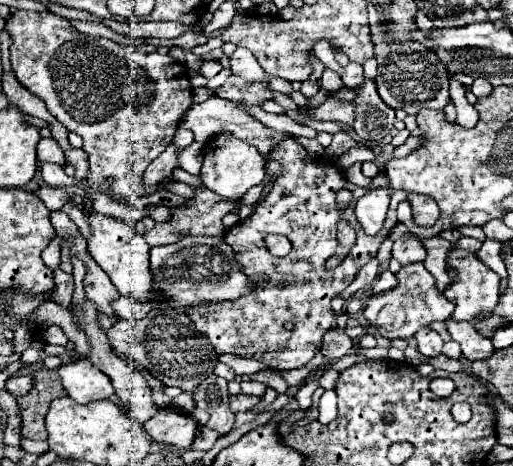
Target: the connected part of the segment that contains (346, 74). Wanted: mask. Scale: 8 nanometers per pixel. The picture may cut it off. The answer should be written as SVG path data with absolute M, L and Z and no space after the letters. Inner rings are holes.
M349 62L343 70L339 70L338 73L345 87L349 89L355 89L363 84L364 70L362 65L356 62Z

